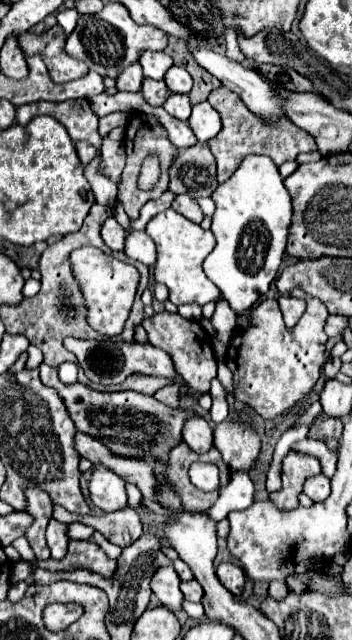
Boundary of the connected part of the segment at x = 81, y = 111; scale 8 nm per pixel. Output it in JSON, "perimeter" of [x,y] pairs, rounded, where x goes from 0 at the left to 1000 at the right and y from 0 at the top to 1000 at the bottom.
{"perimeter":[[[199,155],[199,158],[102,158],[74,161],[45,170],[45,192],[80,195],[102,180],[142,180],[170,189],[205,220],[239,217],[261,223],[273,233],[290,227],[290,214],[278,208],[278,183],[256,170],[244,155]]]}

